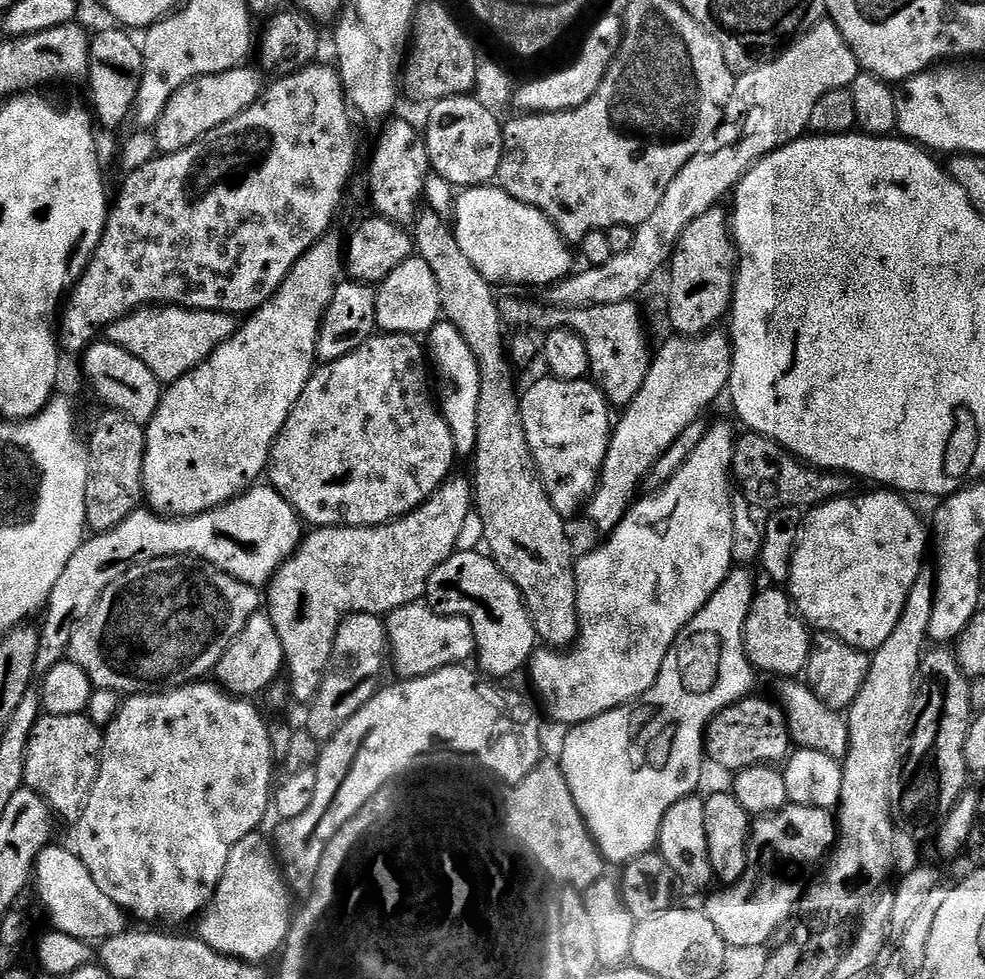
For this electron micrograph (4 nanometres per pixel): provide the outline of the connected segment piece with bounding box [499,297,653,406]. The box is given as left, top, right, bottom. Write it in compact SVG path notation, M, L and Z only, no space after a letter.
M503 297L499 305L505 325L514 326L516 330L537 328L540 334L547 334L555 328L568 328L577 332L586 342L586 350L590 354L590 379L602 389L609 405L627 406L638 390L642 390L642 382L646 382L648 367L652 365L653 353L650 348L648 352L648 336L644 333L639 303L627 300L614 306L555 308L549 303L535 304L532 300Z

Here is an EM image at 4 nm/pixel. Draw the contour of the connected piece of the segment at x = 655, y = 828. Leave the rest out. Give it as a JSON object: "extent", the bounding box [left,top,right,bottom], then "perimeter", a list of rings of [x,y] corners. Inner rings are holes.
{"extent":[558,566,758,865],"perimeter":[[[748,566],[733,567],[732,573],[724,579],[722,586],[718,586],[718,590],[714,590],[710,602],[706,602],[706,606],[702,606],[700,613],[680,631],[678,638],[672,644],[672,648],[666,654],[666,658],[662,662],[662,670],[658,674],[654,686],[650,686],[650,690],[646,690],[646,694],[642,694],[637,700],[632,700],[629,704],[618,706],[606,714],[598,714],[586,722],[573,724],[565,731],[568,733],[564,736],[564,745],[560,748],[558,763],[560,769],[566,774],[566,782],[570,786],[570,794],[574,794],[574,802],[578,806],[578,810],[582,814],[582,818],[590,830],[590,834],[596,839],[596,844],[600,847],[601,856],[604,857],[609,865],[626,865],[632,860],[636,860],[639,856],[644,856],[647,852],[653,851],[653,849],[657,847],[660,839],[662,818],[666,818],[666,810],[670,810],[670,806],[674,806],[674,802],[678,802],[682,798],[693,795],[693,793],[699,789],[696,787],[699,786],[700,779],[704,776],[704,764],[706,765],[704,733],[708,731],[708,723],[710,723],[719,712],[726,710],[726,706],[736,704],[738,701],[753,695],[755,688],[752,687],[756,684],[758,673],[756,669],[752,667],[752,663],[748,661],[748,655],[744,649],[746,614],[750,614],[750,606],[754,602],[754,598],[758,591],[756,576],[752,571],[753,569]]]}

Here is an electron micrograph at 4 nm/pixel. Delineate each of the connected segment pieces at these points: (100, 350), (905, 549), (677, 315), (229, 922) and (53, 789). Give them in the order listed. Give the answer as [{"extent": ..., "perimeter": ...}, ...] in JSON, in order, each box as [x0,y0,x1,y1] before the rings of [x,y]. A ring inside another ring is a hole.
[{"extent":[82,338,162,425],"perimeter":[[[105,338],[92,343],[82,353],[82,360],[84,376],[104,406],[117,412],[126,412],[131,420],[143,425],[147,425],[148,421],[154,418],[160,405],[162,383],[145,362],[140,362],[134,354],[128,353],[122,346],[114,345]]]},{"extent":[786,490,930,653],"perimeter":[[[872,490],[865,496],[853,494],[843,500],[828,500],[824,504],[818,504],[804,516],[804,527],[800,529],[800,545],[794,550],[794,558],[790,566],[790,574],[786,591],[792,598],[797,612],[800,613],[805,624],[809,629],[816,632],[829,632],[832,636],[837,636],[842,642],[854,646],[858,650],[866,653],[874,653],[880,649],[882,642],[894,634],[894,626],[898,626],[898,618],[902,618],[902,606],[906,606],[906,598],[910,594],[910,586],[918,578],[920,569],[925,567],[924,551],[930,548],[930,532],[924,529],[924,524],[920,521],[920,516],[907,504],[903,495],[897,494],[891,490]]]},{"extent":[668,206,738,336],"perimeter":[[[717,206],[706,210],[680,236],[676,249],[672,252],[670,269],[672,268],[672,289],[668,292],[668,320],[672,323],[672,332],[681,336],[703,336],[713,331],[720,319],[729,315],[732,307],[732,287],[736,285],[736,266],[738,249],[730,231],[730,216],[723,207]]]},{"extent":[198,831,290,962],"perimeter":[[[254,831],[230,850],[228,868],[198,920],[199,939],[205,940],[215,952],[253,962],[264,962],[267,956],[279,953],[290,936],[288,888],[276,869],[278,860],[269,837],[260,835]]]},{"extent":[24,714,104,822],"perimeter":[[[87,714],[78,716],[41,715],[30,734],[26,750],[24,783],[37,792],[57,817],[69,822],[80,819],[90,798],[90,790],[98,778],[100,751],[104,748],[104,732]]]}]

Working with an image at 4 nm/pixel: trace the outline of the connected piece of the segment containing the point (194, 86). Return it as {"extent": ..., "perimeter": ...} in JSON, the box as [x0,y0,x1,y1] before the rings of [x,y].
{"extent":[156,67,266,153],"perimeter":[[[248,67],[231,68],[217,76],[199,76],[181,86],[170,102],[166,102],[166,110],[162,110],[162,118],[156,123],[157,153],[186,150],[186,146],[194,146],[198,138],[210,134],[210,130],[218,130],[218,126],[230,122],[230,118],[238,118],[238,114],[257,104],[266,87],[266,76],[263,71]]]}

